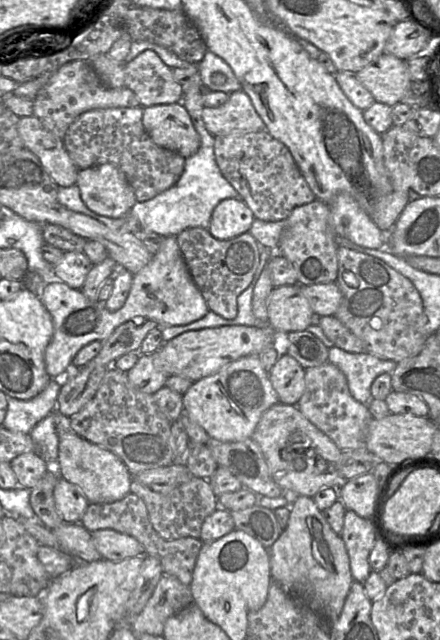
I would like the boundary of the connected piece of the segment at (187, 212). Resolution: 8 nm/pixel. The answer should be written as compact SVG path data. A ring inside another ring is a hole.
M199 73L187 79L182 86L181 103L187 110L193 127L200 139L200 147L195 154L186 158L184 171L175 185L145 202L136 202L130 212L120 218L110 218L90 210L83 202L77 184L70 187L58 187L58 201L69 210L87 215L110 229L119 232L136 233L139 231L157 233L163 237L177 236L187 228L200 227L208 229L211 214L215 206L227 198L238 198L239 194L222 176L214 155L214 136L205 128L202 119L202 87Z

